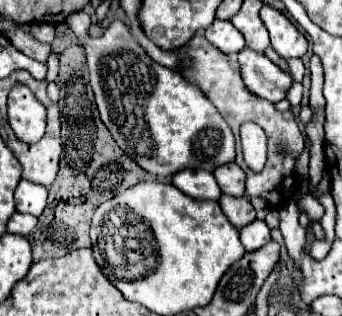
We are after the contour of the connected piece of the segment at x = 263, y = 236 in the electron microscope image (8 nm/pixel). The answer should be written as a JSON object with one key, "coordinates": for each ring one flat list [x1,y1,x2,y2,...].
{"coordinates":[[256,220,240,230,240,242,246,248,246,252,254,252,270,242,270,228,266,226,266,222]]}

